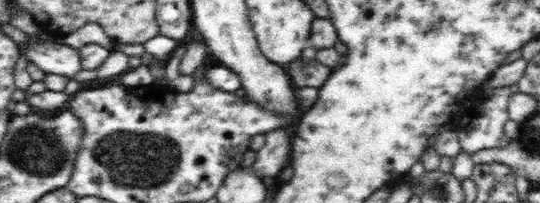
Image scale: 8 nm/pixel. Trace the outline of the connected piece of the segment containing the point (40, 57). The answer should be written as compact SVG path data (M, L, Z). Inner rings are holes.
M33 41L23 50L24 57L35 63L44 73L71 78L81 69L78 49L55 42Z

